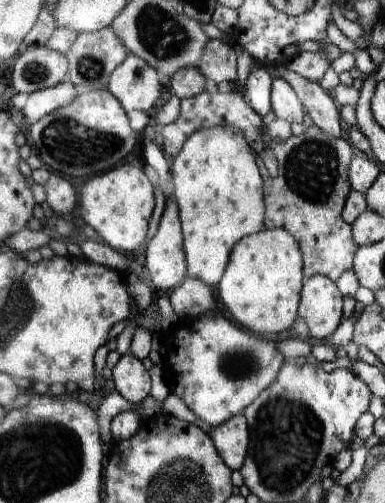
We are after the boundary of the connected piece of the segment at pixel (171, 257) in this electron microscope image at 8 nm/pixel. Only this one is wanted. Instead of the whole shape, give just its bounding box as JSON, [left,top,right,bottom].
[142,196,187,291]

